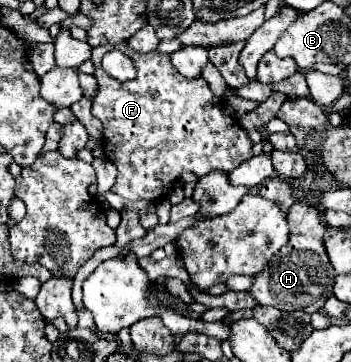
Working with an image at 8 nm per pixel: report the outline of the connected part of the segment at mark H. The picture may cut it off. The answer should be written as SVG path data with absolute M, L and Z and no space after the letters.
M295 202L287 212L289 224L289 242L271 258L267 270L253 276L253 284L249 292L263 304L281 310L303 310L313 314L323 308L325 300L333 296L333 282L335 274L329 264L324 240L327 226L321 220L321 214L315 206L305 202Z

